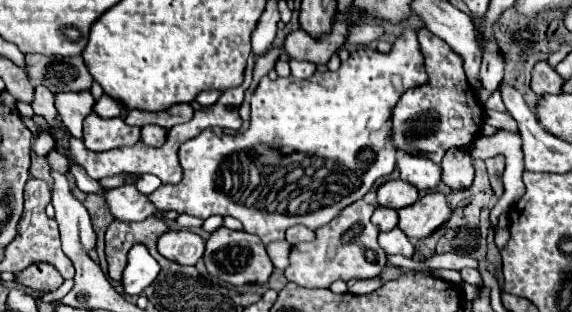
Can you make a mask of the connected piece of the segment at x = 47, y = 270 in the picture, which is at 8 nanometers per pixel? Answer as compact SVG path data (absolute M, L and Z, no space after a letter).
M36 264L32 268L26 268L26 272L16 274L16 282L34 290L56 290L64 282L64 278L50 264Z

